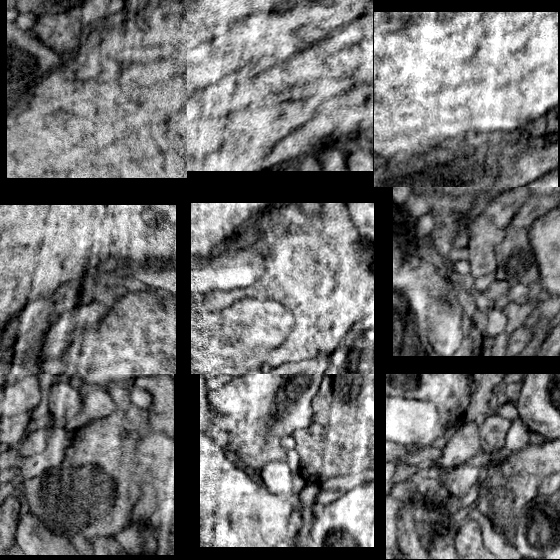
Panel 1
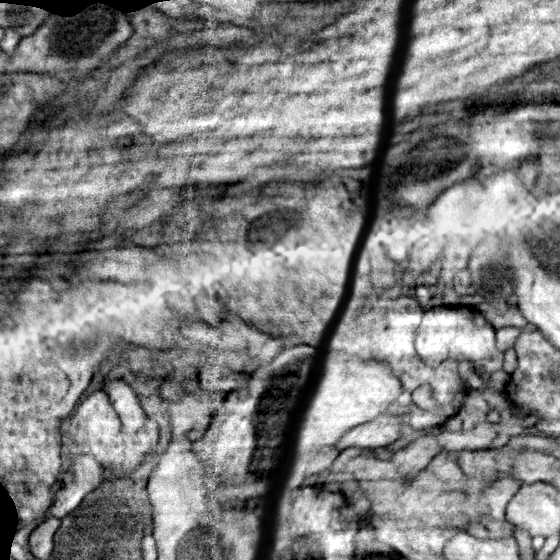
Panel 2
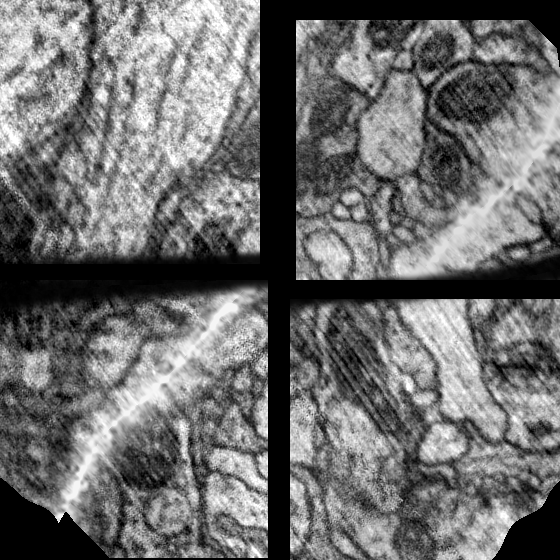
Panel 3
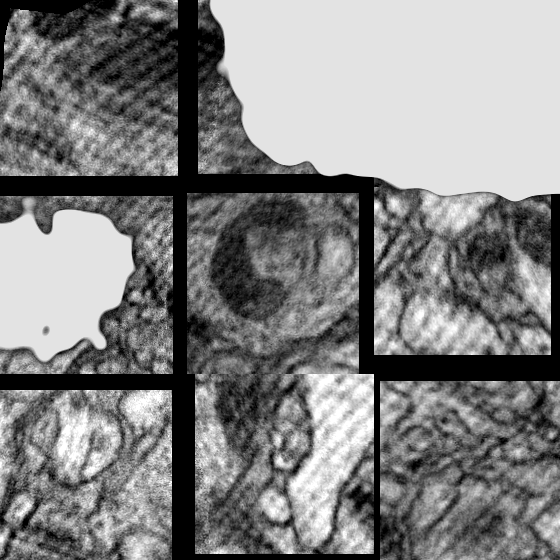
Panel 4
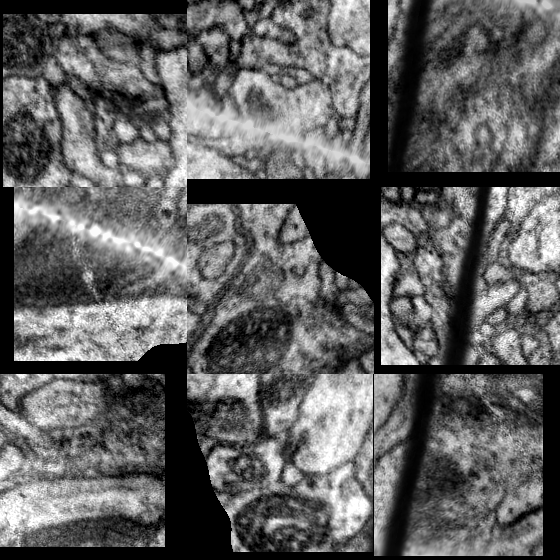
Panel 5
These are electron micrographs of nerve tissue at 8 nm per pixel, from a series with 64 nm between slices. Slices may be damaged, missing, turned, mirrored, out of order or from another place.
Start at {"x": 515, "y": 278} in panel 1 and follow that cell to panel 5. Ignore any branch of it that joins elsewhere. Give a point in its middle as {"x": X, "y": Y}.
{"x": 285, "y": 380}

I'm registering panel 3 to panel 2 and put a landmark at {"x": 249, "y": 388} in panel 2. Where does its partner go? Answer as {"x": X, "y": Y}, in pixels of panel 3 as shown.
{"x": 320, "y": 371}

